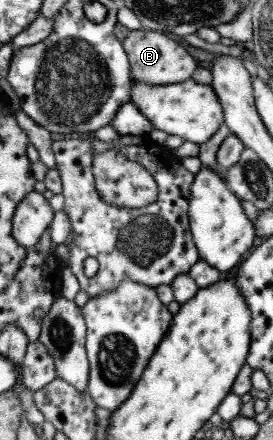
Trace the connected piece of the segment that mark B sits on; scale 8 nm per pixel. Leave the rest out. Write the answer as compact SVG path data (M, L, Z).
M143 28L130 31L123 39L122 46L129 60L130 77L149 85L167 85L185 81L197 67L196 61L179 46L174 39Z

